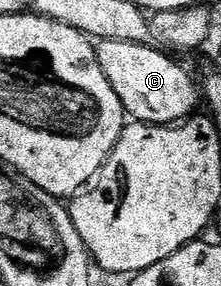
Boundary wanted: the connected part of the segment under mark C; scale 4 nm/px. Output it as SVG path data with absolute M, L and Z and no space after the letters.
M124 40L99 41L96 49L98 63L104 76L108 76L108 84L112 84L116 96L120 96L120 104L134 122L173 126L191 117L197 111L194 109L198 102L200 106L199 87L184 67L170 59L173 57L169 53L150 44L128 44Z

